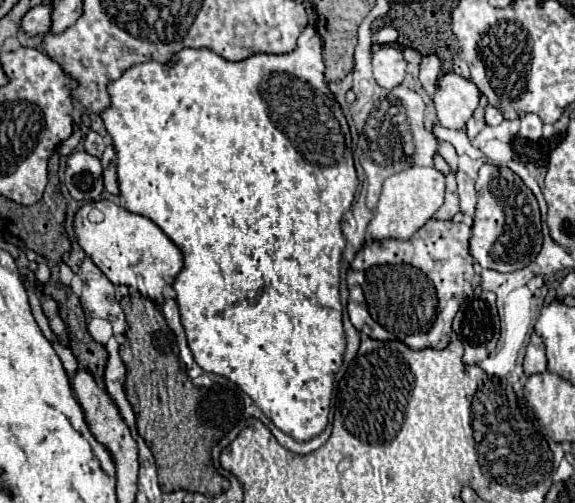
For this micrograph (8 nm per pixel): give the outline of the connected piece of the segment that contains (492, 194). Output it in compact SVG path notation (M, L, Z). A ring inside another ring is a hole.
M482 165L476 179L478 207L472 225L470 253L486 269L518 271L530 265L542 247L540 209L534 193L508 167ZM498 241L498 247L496 247Z

